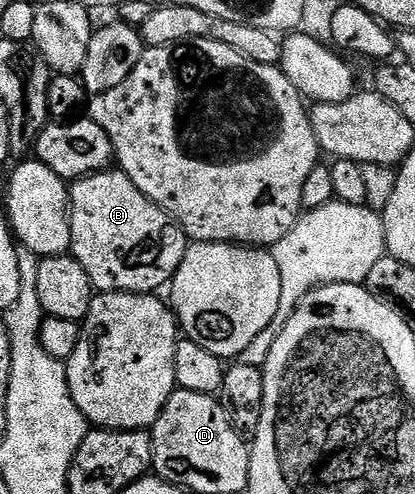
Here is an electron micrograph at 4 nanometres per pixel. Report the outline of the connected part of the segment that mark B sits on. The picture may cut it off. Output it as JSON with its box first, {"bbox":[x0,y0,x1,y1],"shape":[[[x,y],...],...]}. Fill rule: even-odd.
{"bbox":[69,169,189,293],"shape":[[[108,169],[106,171],[97,171],[89,175],[84,175],[83,178],[74,180],[74,182],[70,184],[70,187],[69,199],[71,195],[71,215],[69,211],[69,226],[71,228],[71,246],[69,251],[82,271],[87,274],[87,278],[91,280],[92,288],[99,293],[104,291],[155,293],[160,290],[158,287],[166,288],[168,284],[170,284],[172,277],[175,275],[175,270],[178,269],[181,261],[185,257],[185,253],[189,246],[187,236],[171,222],[170,217],[168,217],[168,215],[166,215],[155,203],[150,203],[150,201],[148,201],[147,198],[145,198],[145,196],[143,196],[133,185],[133,181],[129,181],[129,177],[125,172],[118,169]]]}

